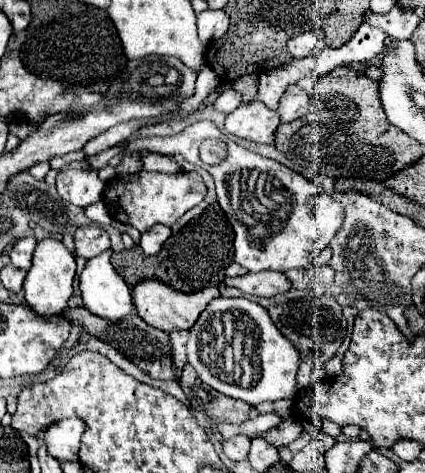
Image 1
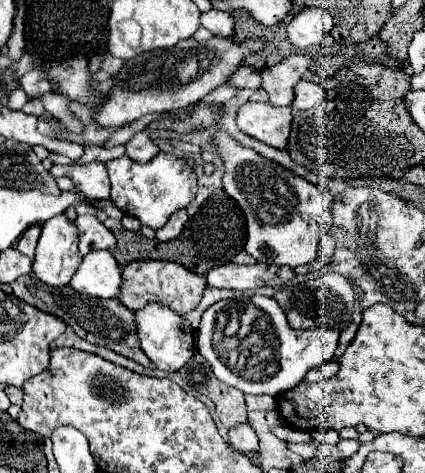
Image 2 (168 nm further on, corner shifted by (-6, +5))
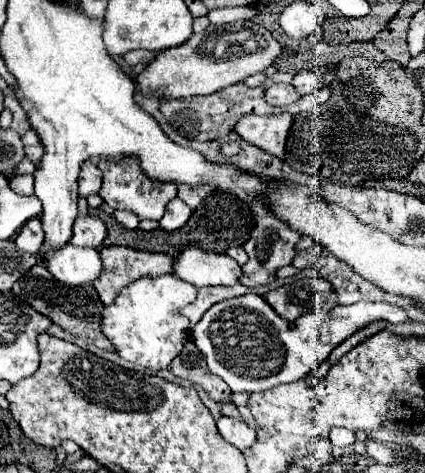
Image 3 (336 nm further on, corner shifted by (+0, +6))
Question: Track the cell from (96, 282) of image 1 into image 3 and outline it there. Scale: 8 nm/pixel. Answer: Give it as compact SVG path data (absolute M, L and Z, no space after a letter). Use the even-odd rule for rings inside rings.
M64 244L60 250L48 250L44 258L46 270L62 284L92 284L102 268L98 250Z

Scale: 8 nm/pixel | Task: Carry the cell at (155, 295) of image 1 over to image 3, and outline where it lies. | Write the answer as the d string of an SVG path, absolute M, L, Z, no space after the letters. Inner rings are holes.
M104 246L100 248L102 258L102 274L94 280L94 288L102 300L102 304L112 304L118 292L142 278L154 274L172 272L172 258L166 254L142 252L126 246Z

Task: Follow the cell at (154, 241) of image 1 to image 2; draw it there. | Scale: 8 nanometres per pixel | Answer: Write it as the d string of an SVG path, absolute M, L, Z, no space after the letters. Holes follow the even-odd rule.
M180 209L180 211L172 213L172 217L168 219L168 223L156 231L156 239L158 239L160 243L176 239L176 237L182 233L182 229L184 229L184 223L186 223L186 221L188 221L186 209Z

